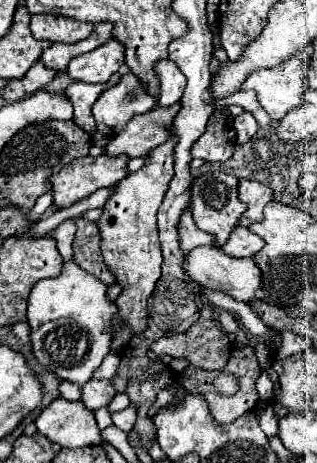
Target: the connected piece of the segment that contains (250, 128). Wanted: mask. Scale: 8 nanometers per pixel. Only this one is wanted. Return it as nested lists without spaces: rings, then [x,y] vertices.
[[[242,112],[234,118],[234,130],[238,132],[236,144],[244,144],[244,142],[250,142],[252,136],[258,132],[258,124],[250,112]]]

